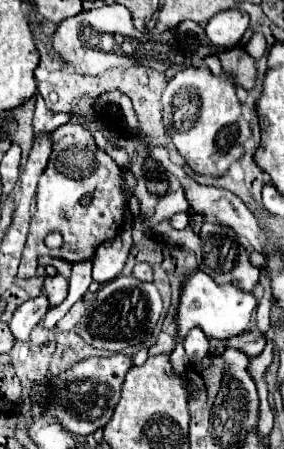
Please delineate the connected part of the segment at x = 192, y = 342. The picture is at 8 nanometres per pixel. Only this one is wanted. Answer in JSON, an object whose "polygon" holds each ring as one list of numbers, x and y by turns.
{"polygon":[[194,328,186,334,184,350,186,350,190,362,200,362,202,358,208,356,208,338,202,336,202,332,198,332,198,328]]}

